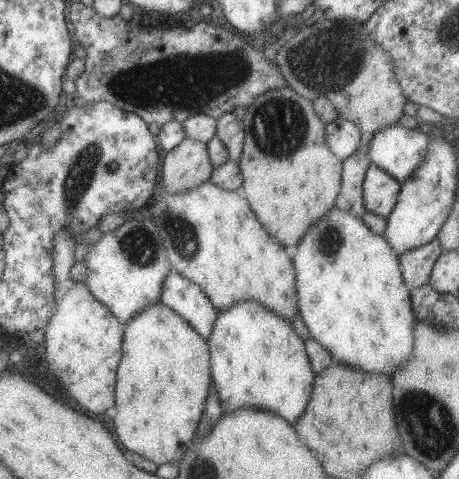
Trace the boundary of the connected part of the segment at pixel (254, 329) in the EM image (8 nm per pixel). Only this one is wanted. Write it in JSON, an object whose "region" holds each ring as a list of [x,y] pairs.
{"region":[[[256,301],[236,303],[219,311],[207,345],[212,385],[223,413],[240,407],[257,408],[273,412],[292,425],[304,414],[312,396],[315,374],[305,341],[290,321]]]}

